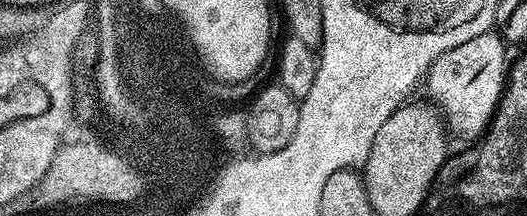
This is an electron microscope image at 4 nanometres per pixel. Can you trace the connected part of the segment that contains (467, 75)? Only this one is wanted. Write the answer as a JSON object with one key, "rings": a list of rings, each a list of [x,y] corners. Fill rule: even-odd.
{"rings":[[[495,31],[483,32],[478,38],[470,38],[470,42],[462,42],[462,46],[439,56],[428,71],[428,92],[433,101],[440,100],[447,127],[468,140],[486,132],[497,115],[506,83],[504,48],[505,41]]]}

